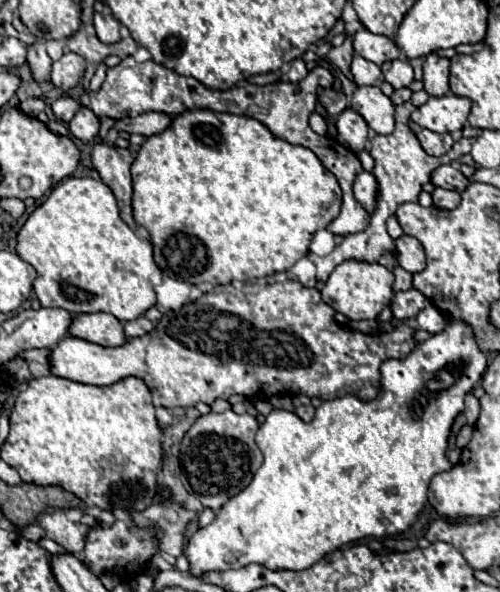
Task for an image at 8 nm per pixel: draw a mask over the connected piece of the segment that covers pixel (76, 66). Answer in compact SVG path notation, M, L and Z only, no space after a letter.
M71 51L65 53L59 61L53 61L51 65L51 81L57 89L63 89L63 91L73 89L83 77L83 73L85 73L83 57Z

